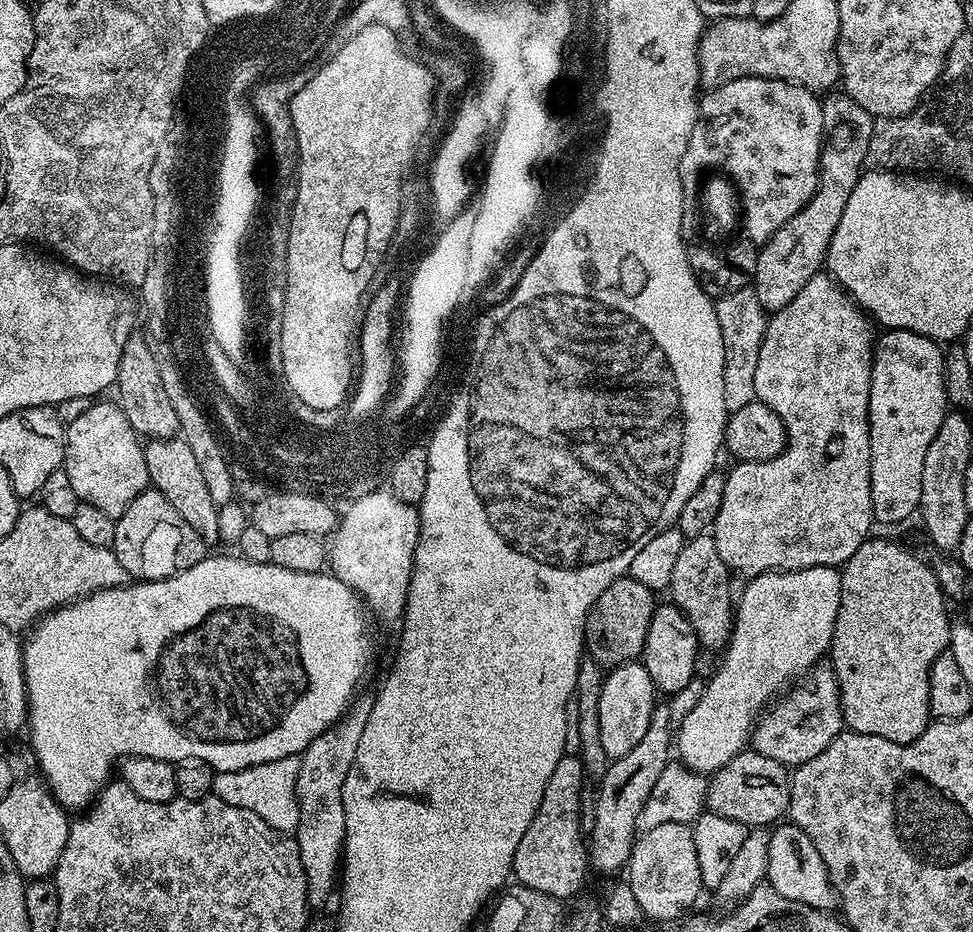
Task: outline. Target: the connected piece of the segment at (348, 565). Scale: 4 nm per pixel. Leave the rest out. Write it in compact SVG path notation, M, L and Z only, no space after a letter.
M374 495L361 500L352 508L347 520L341 520L339 530L330 540L330 572L346 586L355 590L356 595L366 605L367 611L373 617L377 616L384 624L399 625L404 619L404 607L408 601L408 591L410 590L410 578L412 577L412 567L414 566L414 550L418 546L420 537L420 513L414 514L408 511L402 504L397 504L396 500L389 499L389 496Z

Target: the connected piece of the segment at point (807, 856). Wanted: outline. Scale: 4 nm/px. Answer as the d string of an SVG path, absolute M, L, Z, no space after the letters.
M791 822L777 823L771 829L766 882L778 890L782 898L790 898L790 902L802 902L822 912L831 913L838 904L836 887L826 870L826 862L822 862L822 854L818 854L818 846L814 846L814 842L806 838L800 827Z

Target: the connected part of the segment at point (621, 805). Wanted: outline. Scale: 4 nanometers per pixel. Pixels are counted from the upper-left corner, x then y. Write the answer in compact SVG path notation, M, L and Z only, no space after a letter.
M657 703L652 710L650 726L646 726L646 734L642 734L642 742L638 742L630 754L615 757L606 774L599 777L600 789L594 798L594 828L586 840L588 863L595 871L597 868L600 872L616 872L627 865L636 845L642 806L646 806L646 798L650 798L650 790L654 790L658 774L666 770L673 756L674 721L667 703Z

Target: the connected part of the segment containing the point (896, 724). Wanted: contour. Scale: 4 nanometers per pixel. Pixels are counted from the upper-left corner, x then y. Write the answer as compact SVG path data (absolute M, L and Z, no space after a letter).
M873 535L864 540L854 554L850 554L848 561L842 565L840 581L840 605L838 606L838 618L834 622L834 634L832 635L832 646L830 649L830 667L836 675L836 681L840 687L840 709L844 715L844 722L847 731L858 734L874 734L878 738L886 738L890 742L909 744L914 742L925 732L930 723L928 703L930 702L930 670L941 654L949 647L948 635L950 634L950 615L948 616L949 605L939 586L939 580L933 572L933 565L924 560L919 560L910 549L896 540L883 540L882 537Z

